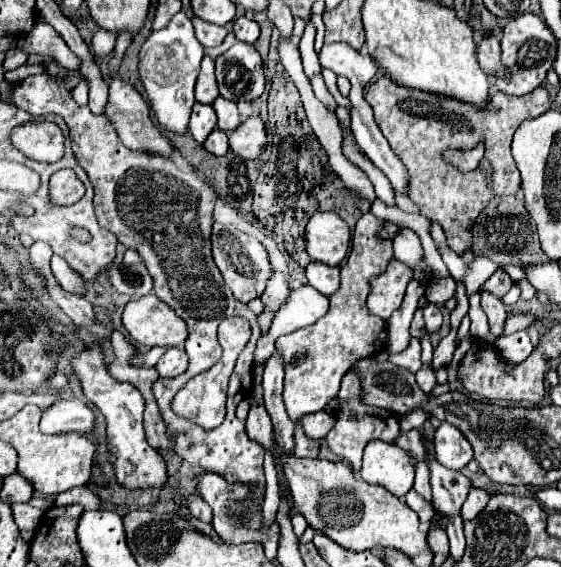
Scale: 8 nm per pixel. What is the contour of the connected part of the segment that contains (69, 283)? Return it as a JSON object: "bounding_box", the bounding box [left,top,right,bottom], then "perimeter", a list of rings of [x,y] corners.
{"bounding_box":[52,254,86,296],"perimeter":[[[56,254],[52,256],[52,274],[56,276],[58,284],[60,284],[62,288],[66,288],[68,292],[80,292],[80,296],[86,292],[80,274],[76,274],[76,272],[66,264],[66,260],[64,260],[62,256],[56,256]]]}

